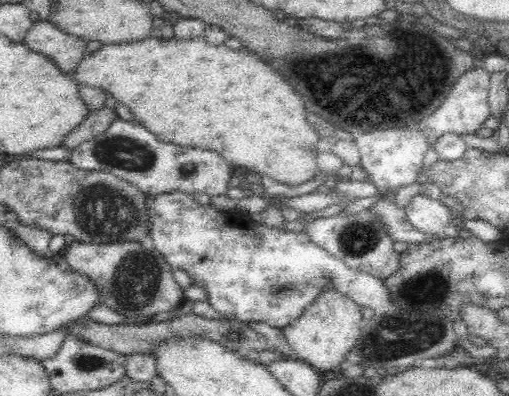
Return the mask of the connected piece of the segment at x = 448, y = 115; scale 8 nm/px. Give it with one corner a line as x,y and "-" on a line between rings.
474,67
458,78
452,87
450,94
441,102
441,105
422,122
416,126
424,134
425,139
430,143
442,134
452,132
454,134
476,134
481,133
482,124
490,115
489,109
489,88
491,85
491,74
483,67

